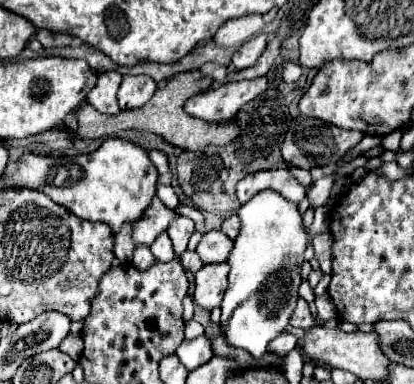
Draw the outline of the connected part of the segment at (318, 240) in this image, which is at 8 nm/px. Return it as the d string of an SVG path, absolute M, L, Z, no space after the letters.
M322 231L318 235L312 235L310 243L314 247L316 259L320 261L320 271L322 271L322 279L320 279L318 287L314 289L314 295L318 297L318 295L326 295L326 289L328 289L328 283L330 283L330 271L332 271L332 253L330 253L332 235L328 231Z

